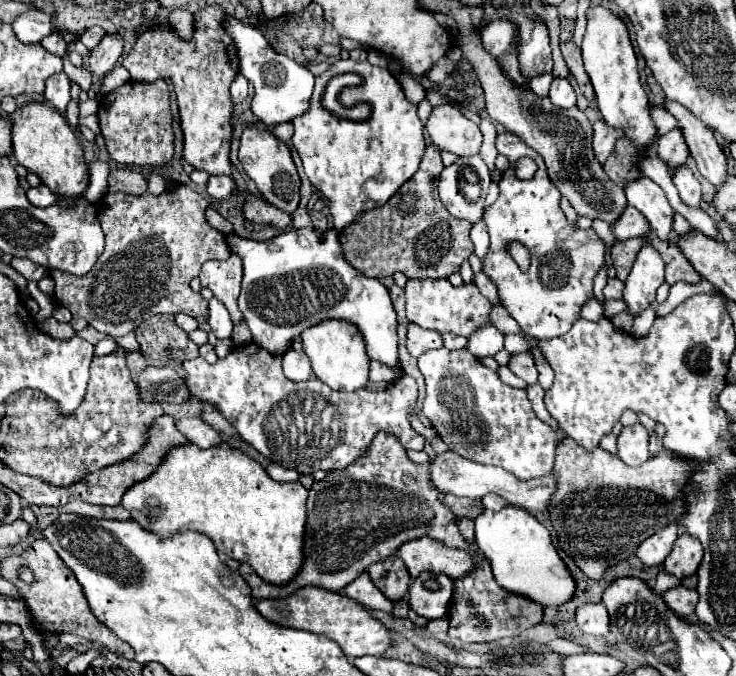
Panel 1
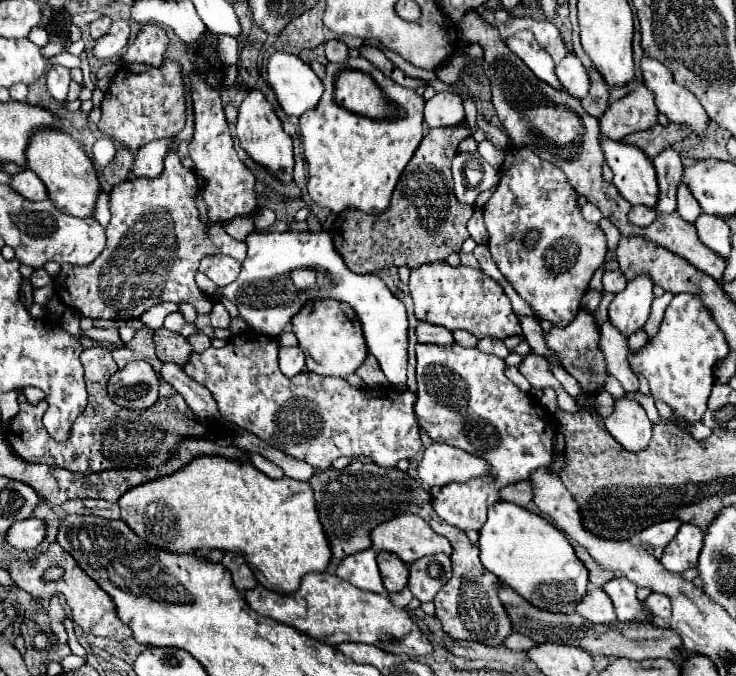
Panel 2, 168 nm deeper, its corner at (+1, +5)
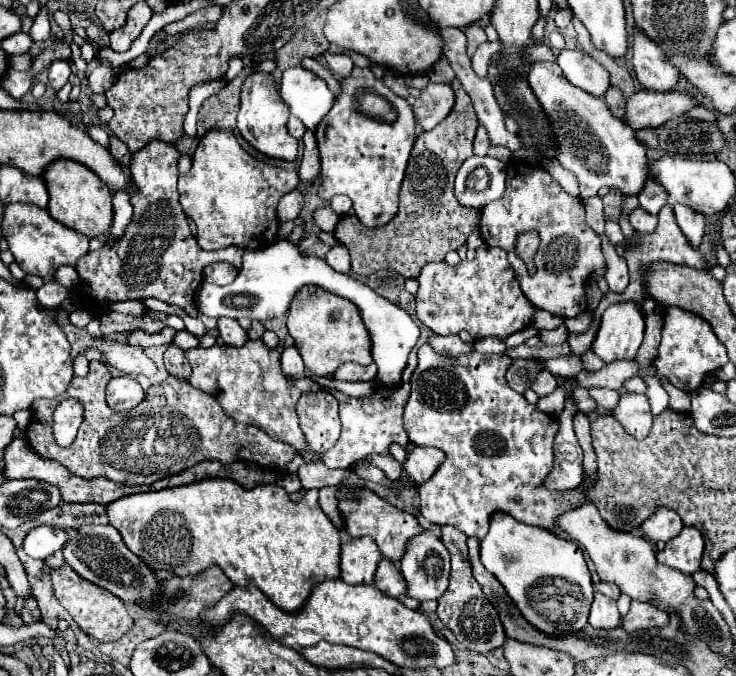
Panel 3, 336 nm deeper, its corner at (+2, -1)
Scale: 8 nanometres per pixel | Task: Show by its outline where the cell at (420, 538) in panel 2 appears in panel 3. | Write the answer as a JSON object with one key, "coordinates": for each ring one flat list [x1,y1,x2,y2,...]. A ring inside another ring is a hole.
{"coordinates":[[340,487,336,491,336,499,338,499,338,511,340,511,340,517,344,523,344,531,350,537,364,537,364,535,374,537,382,555,386,559,390,559,392,563,398,563,400,557,404,555,406,541,424,531,424,527,418,523,418,519,412,513,390,505,388,501,384,501,382,497,378,497,376,493,372,493,368,489,352,491,350,487]]}

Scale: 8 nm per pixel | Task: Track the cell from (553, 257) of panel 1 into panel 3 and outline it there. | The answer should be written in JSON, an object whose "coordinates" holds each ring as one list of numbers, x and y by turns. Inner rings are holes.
{"coordinates":[[518,159,508,165,506,191,500,199,482,209,480,235,488,245,508,253,508,261,516,271,524,295,538,309,560,317,576,317,582,307,586,307,586,283,594,271,604,267,602,239,586,223,582,199,566,193,544,167,530,167],[526,231,536,231,540,235,540,247,534,255,532,269,516,255,514,247,518,235]]}

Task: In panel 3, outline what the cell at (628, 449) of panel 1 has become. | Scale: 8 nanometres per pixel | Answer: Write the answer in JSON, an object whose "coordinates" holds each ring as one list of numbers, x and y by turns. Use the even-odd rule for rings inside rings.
{"coordinates":[[622,393,612,415,624,425,624,429,636,439,644,439,652,427,652,413,646,395]]}

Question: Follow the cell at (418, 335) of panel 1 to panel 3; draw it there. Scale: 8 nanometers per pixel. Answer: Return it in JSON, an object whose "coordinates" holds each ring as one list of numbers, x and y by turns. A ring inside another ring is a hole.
{"coordinates":[[432,335,428,339,428,343,440,353,440,355,468,355,474,351,474,345,472,343,464,343,458,335,448,335,448,337,442,337,442,335]]}

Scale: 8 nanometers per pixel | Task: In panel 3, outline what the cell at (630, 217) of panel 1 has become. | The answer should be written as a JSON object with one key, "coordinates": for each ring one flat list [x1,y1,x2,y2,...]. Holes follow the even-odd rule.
{"coordinates":[[638,207,638,209,630,215,630,223,632,223,632,227,634,227,640,235,652,233,652,231,656,229,656,217,648,215,642,207]]}

